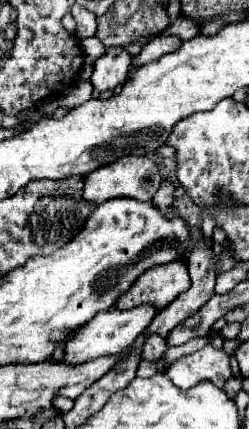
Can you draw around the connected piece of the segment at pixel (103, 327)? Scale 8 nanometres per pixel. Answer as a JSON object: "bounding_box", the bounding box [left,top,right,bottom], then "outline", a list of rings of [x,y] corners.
{"bounding_box":[63,307,155,365],"outline":[[[133,307],[133,309],[127,309],[127,311],[111,309],[111,311],[99,313],[97,317],[93,317],[87,325],[77,329],[77,333],[73,333],[67,339],[65,353],[63,353],[63,363],[79,365],[79,363],[85,363],[85,361],[93,361],[97,357],[117,355],[117,353],[125,351],[127,347],[131,347],[135,337],[151,323],[153,317],[155,317],[153,307]]]}

